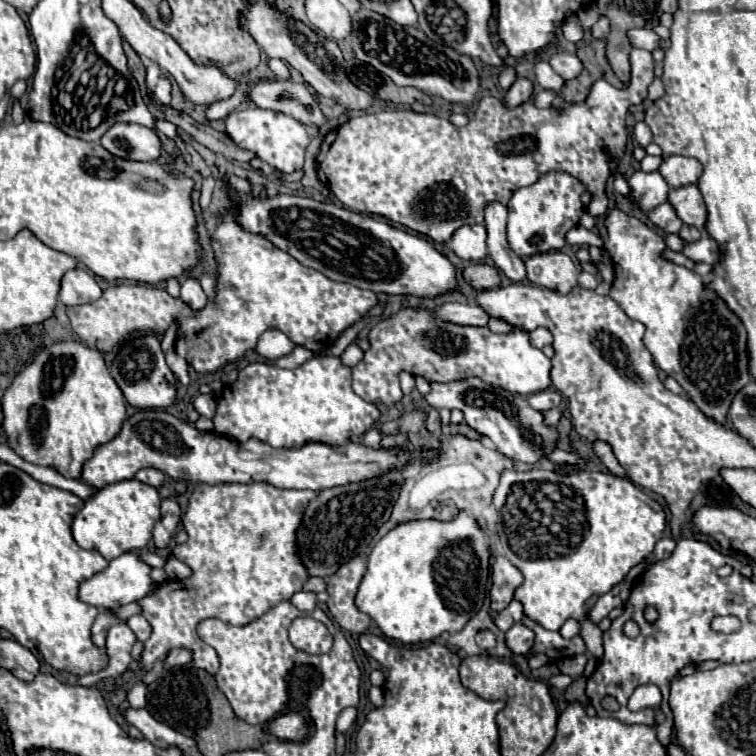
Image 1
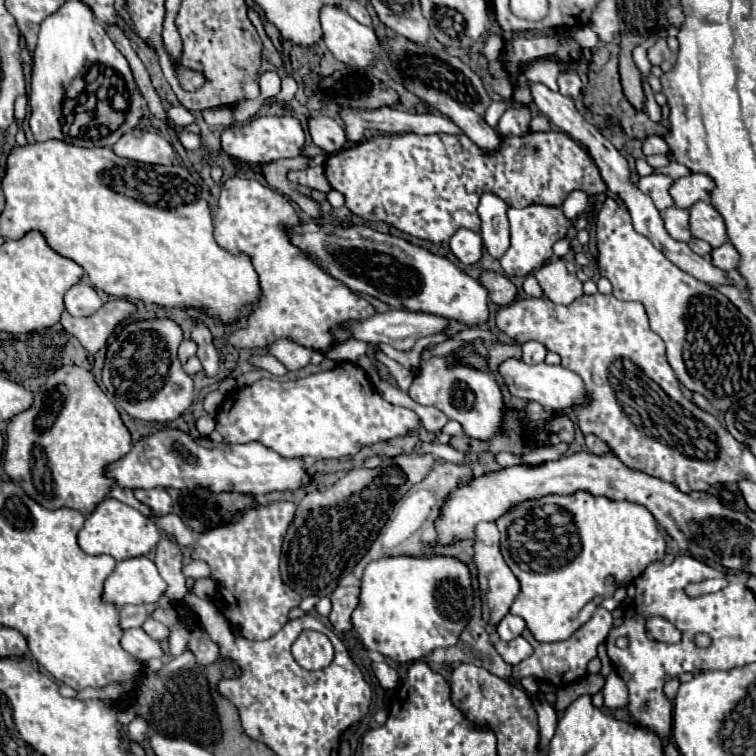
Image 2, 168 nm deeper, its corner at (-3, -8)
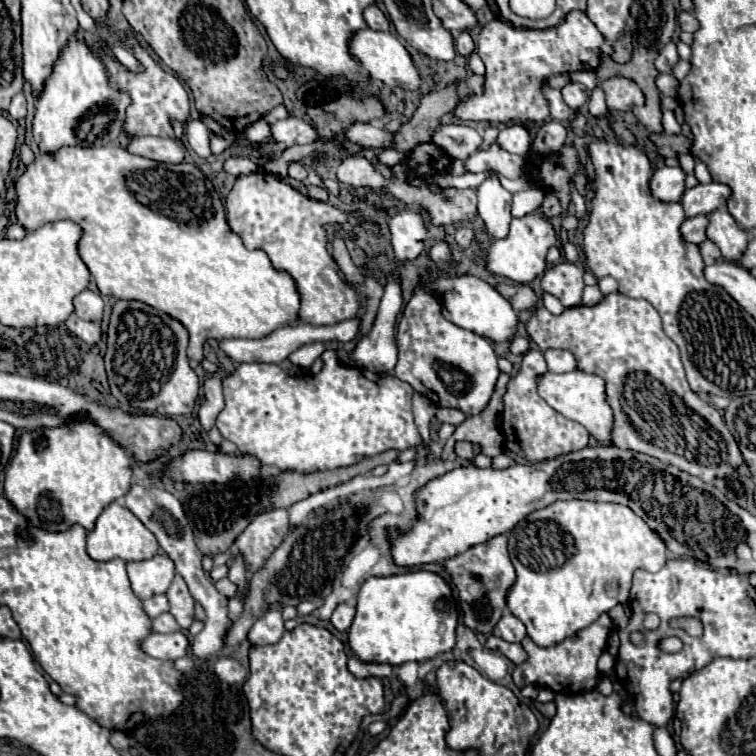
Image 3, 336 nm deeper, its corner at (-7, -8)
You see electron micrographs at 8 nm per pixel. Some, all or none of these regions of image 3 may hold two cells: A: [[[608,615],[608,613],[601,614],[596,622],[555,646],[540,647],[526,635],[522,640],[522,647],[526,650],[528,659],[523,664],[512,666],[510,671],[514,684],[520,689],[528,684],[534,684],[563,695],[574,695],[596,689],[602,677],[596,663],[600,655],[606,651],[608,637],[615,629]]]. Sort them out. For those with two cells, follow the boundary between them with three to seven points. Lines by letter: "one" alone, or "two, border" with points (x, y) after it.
A: one

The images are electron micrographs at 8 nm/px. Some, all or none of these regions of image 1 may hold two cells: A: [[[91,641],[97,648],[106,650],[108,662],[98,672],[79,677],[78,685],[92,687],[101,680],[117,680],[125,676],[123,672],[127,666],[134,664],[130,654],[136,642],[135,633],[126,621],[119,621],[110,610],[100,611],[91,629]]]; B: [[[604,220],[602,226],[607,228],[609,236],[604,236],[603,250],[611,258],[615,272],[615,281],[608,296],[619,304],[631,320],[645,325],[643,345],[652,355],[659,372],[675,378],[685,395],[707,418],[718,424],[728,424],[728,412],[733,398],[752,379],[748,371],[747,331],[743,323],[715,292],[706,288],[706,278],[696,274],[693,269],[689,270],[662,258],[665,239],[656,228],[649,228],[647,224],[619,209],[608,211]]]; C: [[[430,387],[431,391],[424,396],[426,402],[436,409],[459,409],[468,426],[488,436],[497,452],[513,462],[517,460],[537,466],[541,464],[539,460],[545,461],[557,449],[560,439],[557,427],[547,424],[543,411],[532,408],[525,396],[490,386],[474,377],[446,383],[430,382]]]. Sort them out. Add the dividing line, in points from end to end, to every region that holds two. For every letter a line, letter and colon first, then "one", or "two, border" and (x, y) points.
A: two, border (119, 622), (114, 623), (107, 630), (104, 648)
B: one
C: one

